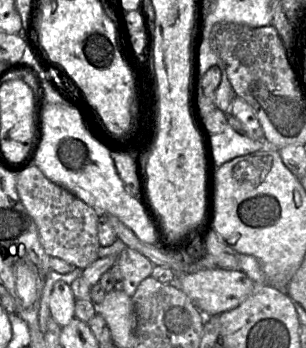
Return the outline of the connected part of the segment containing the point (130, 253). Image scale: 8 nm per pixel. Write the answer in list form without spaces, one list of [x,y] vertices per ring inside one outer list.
[[[126,247],[118,256],[116,264],[123,276],[122,289],[132,296],[139,284],[148,276],[151,276],[153,263],[138,251]]]

